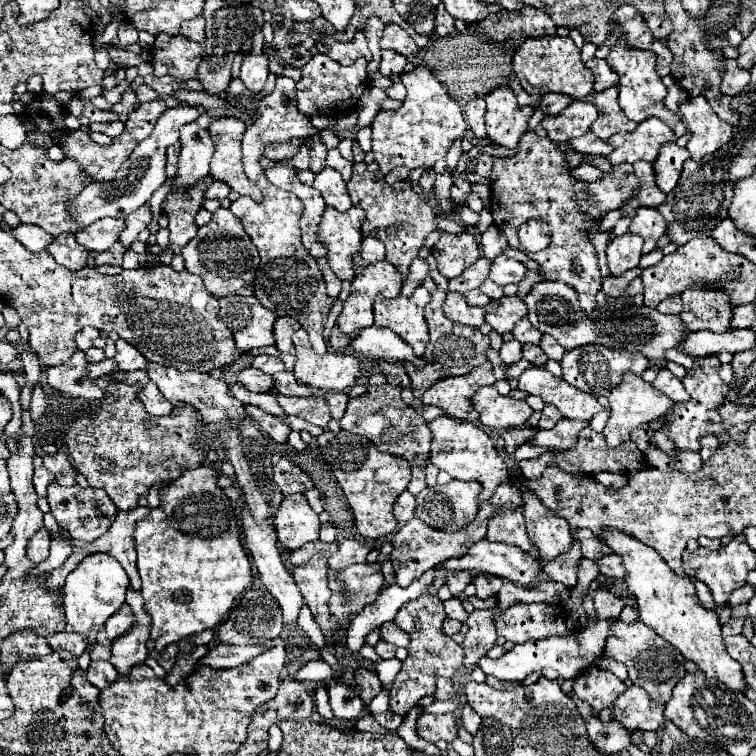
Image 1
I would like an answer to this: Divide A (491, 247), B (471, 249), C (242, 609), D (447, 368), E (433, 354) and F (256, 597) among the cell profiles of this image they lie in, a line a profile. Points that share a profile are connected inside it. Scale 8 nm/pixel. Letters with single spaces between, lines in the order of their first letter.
A
B
C F
D E

